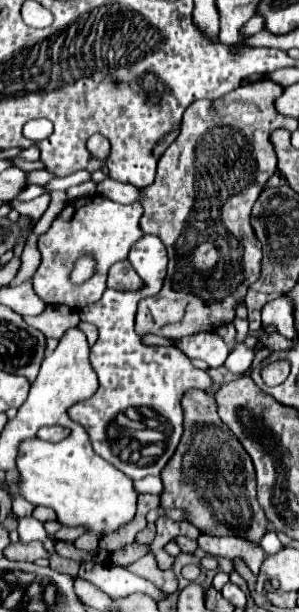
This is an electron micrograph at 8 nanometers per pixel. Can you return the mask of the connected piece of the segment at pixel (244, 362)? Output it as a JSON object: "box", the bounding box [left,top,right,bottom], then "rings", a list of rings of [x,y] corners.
{"box":[225,333,253,375],"rings":[[[239,333],[235,349],[229,353],[229,357],[225,361],[225,367],[235,375],[247,373],[249,367],[251,367],[251,361],[253,361],[253,349],[247,349],[243,345],[243,339],[245,339],[245,333]]]}

